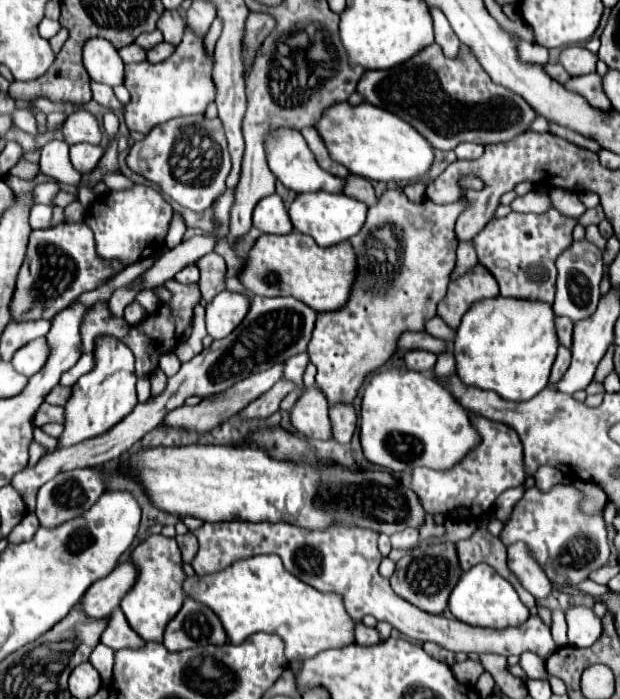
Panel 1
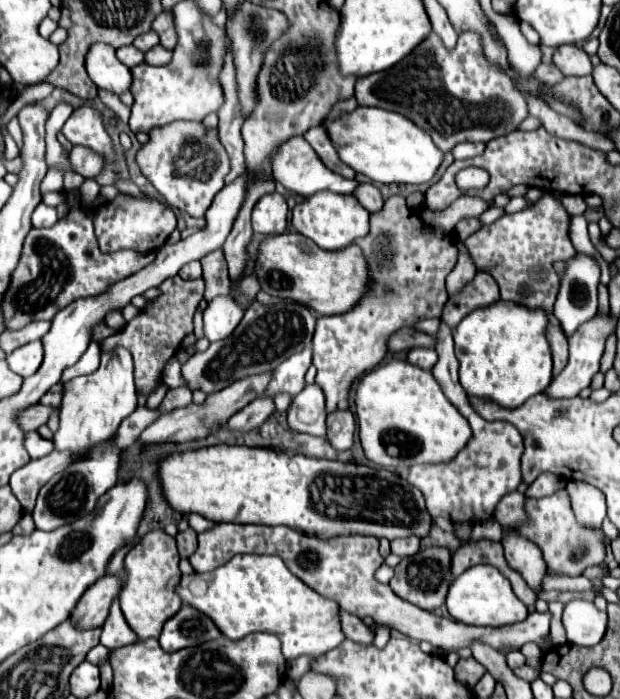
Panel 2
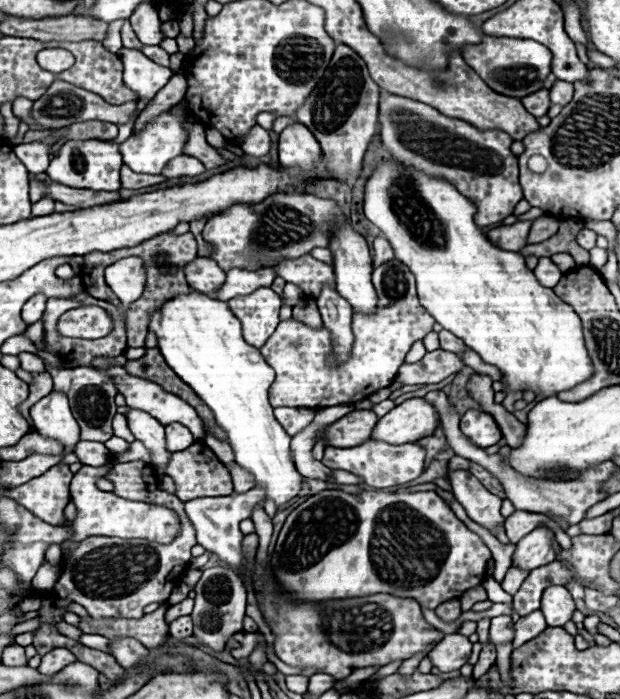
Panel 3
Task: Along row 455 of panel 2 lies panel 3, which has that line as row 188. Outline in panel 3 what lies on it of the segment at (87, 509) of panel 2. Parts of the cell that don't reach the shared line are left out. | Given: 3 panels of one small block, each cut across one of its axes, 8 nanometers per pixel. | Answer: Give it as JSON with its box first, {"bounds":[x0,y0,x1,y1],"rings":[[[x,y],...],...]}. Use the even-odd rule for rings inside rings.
{"bounds":[46,118,136,192],"rings":[[[136,118],[129,120],[128,124],[118,125],[118,136],[111,141],[100,140],[70,140],[66,142],[58,154],[50,160],[50,166],[46,174],[52,178],[56,184],[64,184],[70,188],[90,188],[90,190],[106,190],[114,192],[120,190],[120,166],[122,154],[118,152],[118,146],[122,140],[126,140],[132,134]]]}

